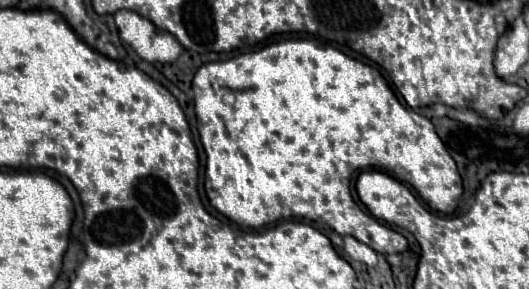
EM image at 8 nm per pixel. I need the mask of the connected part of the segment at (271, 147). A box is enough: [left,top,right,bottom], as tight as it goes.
[193,39,463,255]

